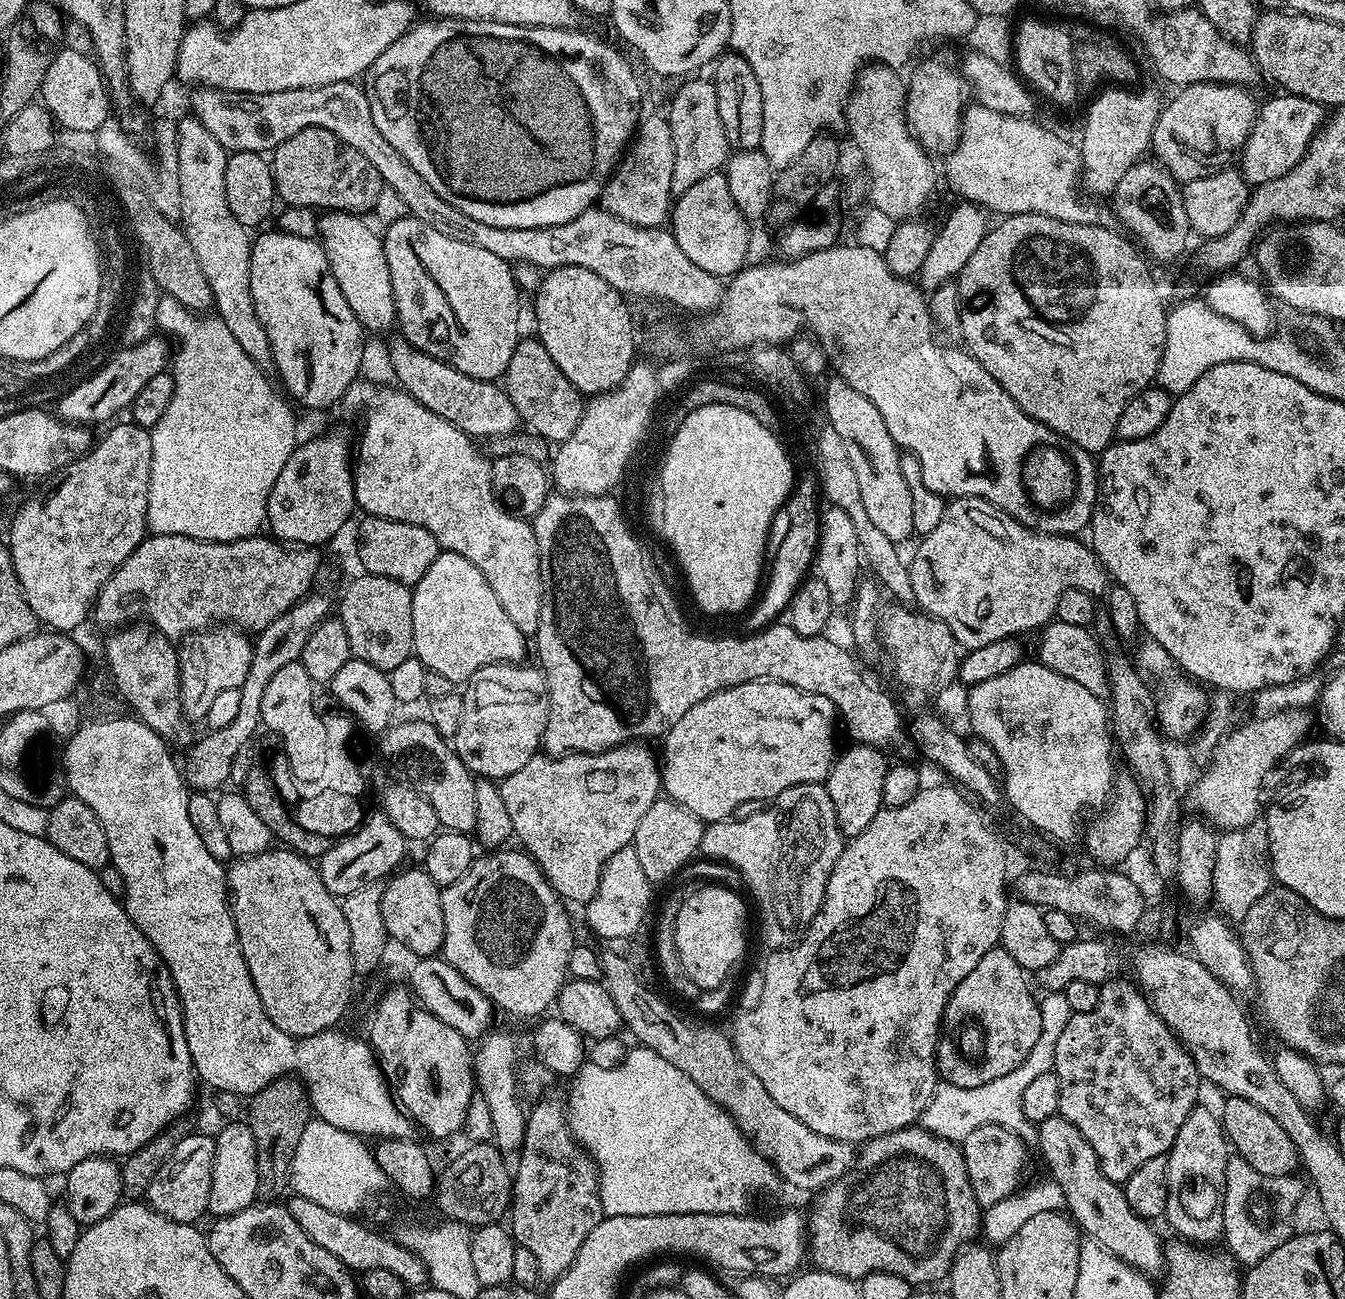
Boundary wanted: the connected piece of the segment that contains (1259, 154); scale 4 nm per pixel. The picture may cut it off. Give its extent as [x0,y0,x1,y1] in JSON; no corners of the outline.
[1238,95,1326,186]

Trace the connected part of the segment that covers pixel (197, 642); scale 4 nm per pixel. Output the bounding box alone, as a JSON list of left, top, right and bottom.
[178,626,253,721]

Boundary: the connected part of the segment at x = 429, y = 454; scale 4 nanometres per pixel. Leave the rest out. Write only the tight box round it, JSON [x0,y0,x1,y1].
[343,379,546,638]

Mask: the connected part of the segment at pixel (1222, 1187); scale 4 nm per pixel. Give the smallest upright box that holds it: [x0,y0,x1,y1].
[1166,1106,1230,1246]

